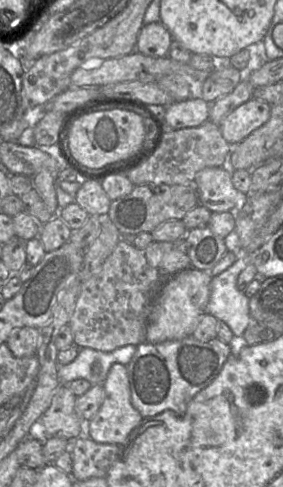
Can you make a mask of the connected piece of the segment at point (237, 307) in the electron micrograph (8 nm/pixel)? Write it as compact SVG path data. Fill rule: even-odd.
M240 253L233 265L211 280L211 293L205 313L225 322L236 337L243 336L252 321L250 298L237 288L237 278L252 261L252 257Z

